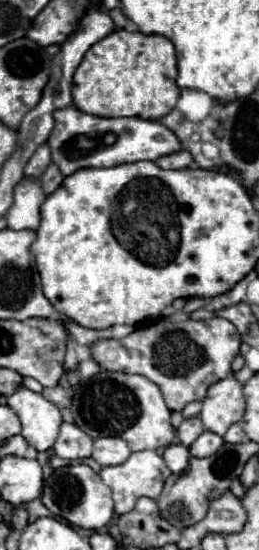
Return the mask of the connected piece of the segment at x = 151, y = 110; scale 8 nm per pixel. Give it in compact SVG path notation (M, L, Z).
M116 29L94 43L74 73L74 105L96 117L142 117L160 119L168 115L180 97L176 85L176 51L162 35Z

